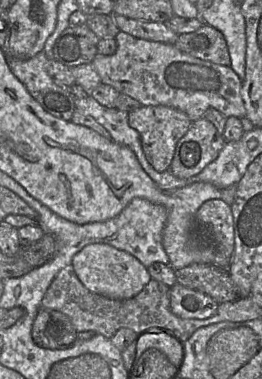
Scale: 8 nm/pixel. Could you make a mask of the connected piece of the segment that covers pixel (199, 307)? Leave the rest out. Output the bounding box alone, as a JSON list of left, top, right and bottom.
[169,283,219,319]

